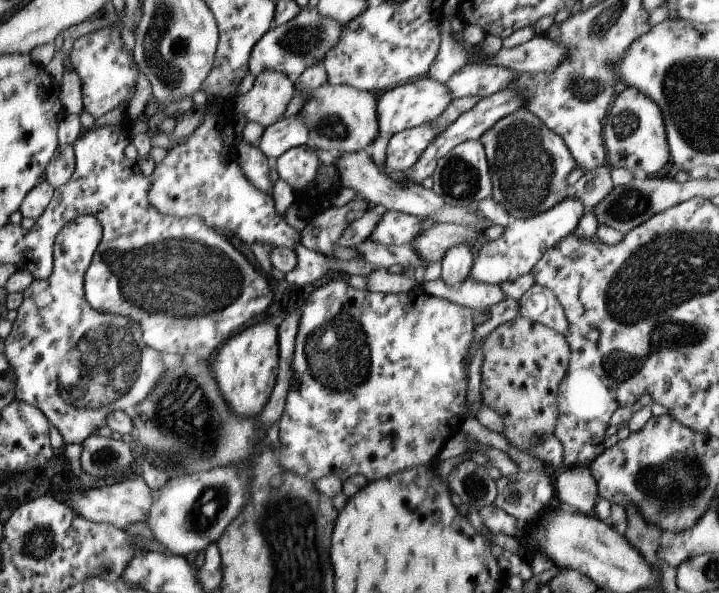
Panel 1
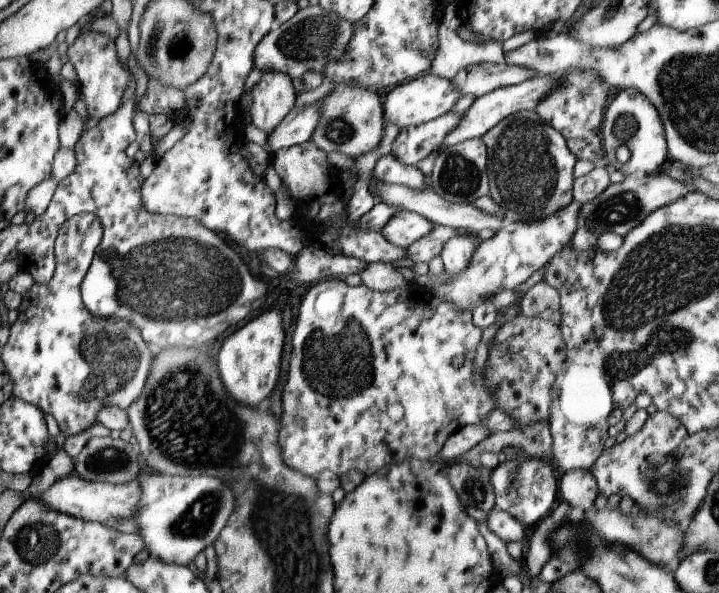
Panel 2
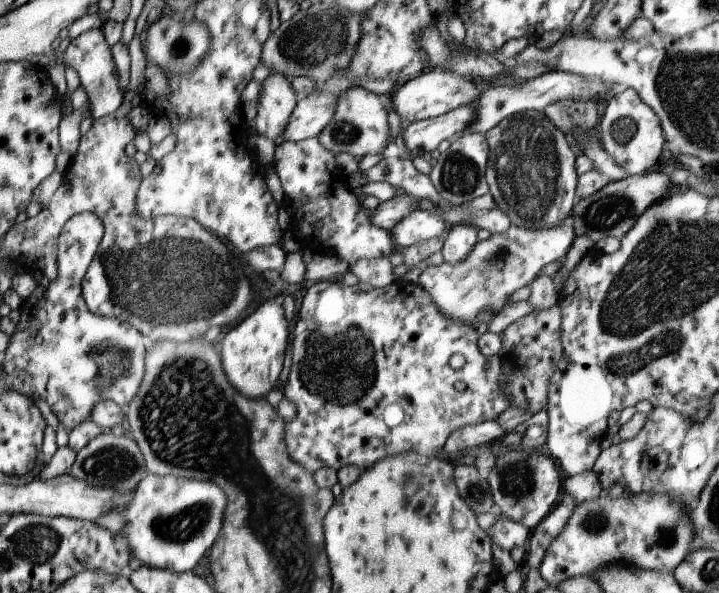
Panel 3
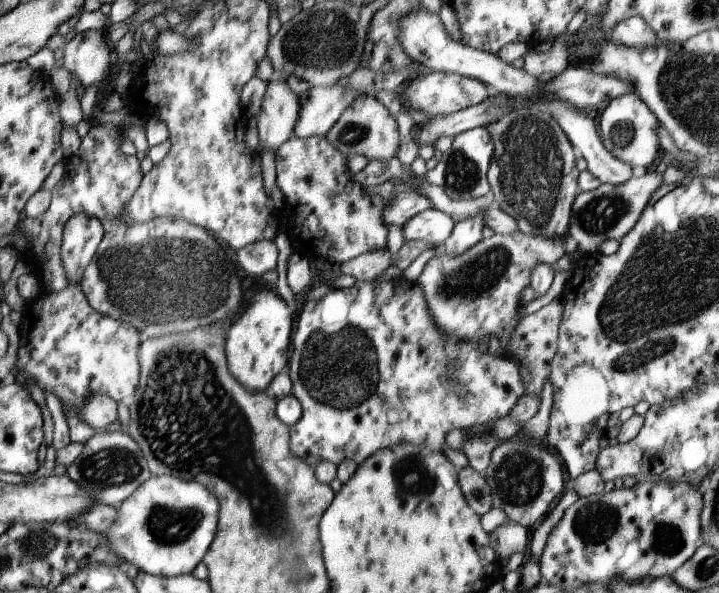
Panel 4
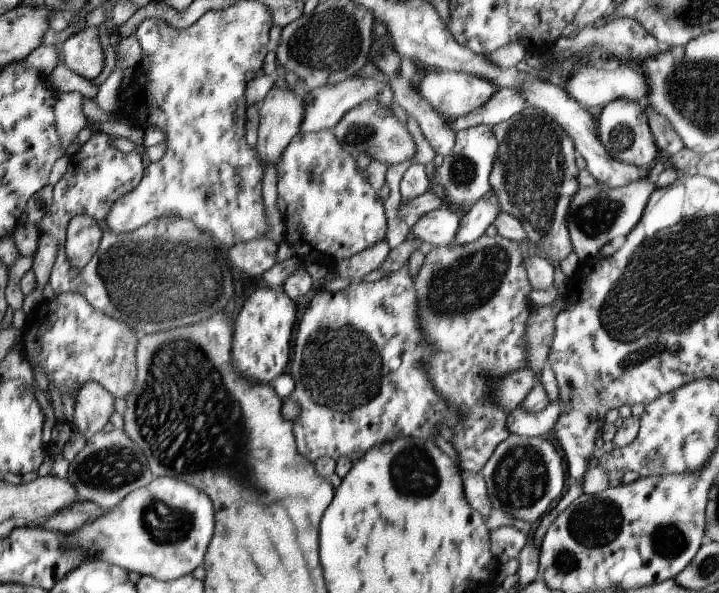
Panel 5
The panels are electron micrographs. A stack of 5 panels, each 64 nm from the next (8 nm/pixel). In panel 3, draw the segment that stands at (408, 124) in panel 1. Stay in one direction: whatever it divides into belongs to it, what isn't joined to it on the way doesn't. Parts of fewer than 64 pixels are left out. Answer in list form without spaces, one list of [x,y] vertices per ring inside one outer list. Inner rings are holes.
[[[423,70],[417,78],[405,82],[403,86],[395,86],[391,92],[391,108],[401,118],[403,124],[413,124],[421,120],[439,118],[447,112],[453,112],[457,108],[463,108],[467,104],[475,104],[479,100],[479,92],[475,92],[475,86],[471,80],[451,74],[451,72],[437,72],[437,70]]]

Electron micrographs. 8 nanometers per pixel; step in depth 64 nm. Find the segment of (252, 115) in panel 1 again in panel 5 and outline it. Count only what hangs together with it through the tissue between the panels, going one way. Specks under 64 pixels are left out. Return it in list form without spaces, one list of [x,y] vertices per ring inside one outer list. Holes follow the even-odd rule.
[[[275,84],[267,96],[263,98],[263,102],[259,102],[259,128],[257,128],[257,156],[265,168],[267,162],[277,164],[281,152],[285,150],[285,146],[293,140],[293,136],[299,134],[299,126],[303,122],[303,110],[305,110],[305,100],[299,100],[285,84]]]

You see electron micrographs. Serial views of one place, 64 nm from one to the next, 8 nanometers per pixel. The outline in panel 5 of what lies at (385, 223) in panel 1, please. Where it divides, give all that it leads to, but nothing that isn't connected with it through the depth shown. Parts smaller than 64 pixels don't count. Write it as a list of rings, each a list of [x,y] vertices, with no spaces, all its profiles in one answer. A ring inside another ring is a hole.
[[[437,208],[431,210],[427,214],[423,214],[421,218],[417,218],[417,222],[413,226],[409,226],[409,232],[421,240],[421,242],[429,242],[433,246],[449,246],[455,238],[459,226],[459,212],[451,210],[451,208]]]

